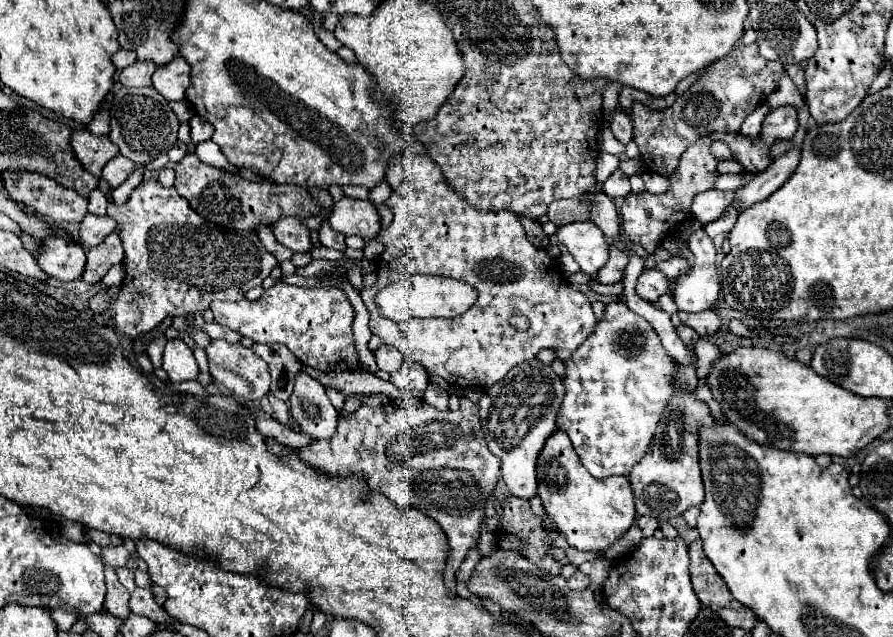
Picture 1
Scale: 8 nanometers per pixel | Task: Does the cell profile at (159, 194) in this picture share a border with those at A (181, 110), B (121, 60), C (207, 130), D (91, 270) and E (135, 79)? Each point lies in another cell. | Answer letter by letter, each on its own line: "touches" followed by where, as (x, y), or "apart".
A: apart
B: apart
C: apart
D: touches (122, 246)
E: apart

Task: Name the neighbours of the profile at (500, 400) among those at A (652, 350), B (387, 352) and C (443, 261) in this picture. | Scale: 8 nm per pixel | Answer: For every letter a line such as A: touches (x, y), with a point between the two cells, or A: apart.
A: touches (562, 402)
B: apart
C: touches (507, 372)

